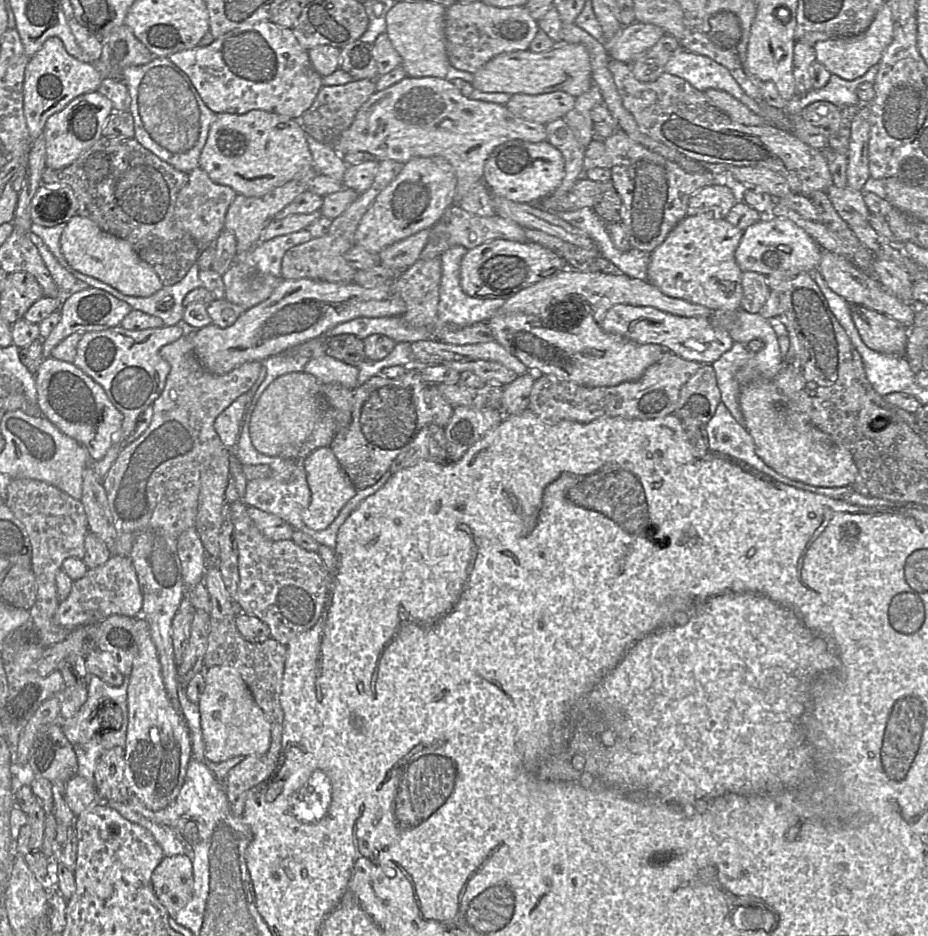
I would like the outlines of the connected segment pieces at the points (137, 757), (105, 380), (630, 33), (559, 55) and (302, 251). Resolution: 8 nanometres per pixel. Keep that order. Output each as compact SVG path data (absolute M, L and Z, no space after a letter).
M142 616L130 619L142 622L144 629L139 629L140 649L128 676L124 777L131 794L157 811L172 804L180 793L192 758L191 739L183 715L168 695L148 622Z
M119 325L83 333L72 363L100 384L122 413L120 431L124 438L130 435L139 415L153 404L165 387L171 367L161 357L160 349L183 336L183 329L179 325L144 330L126 330Z
M634 21L621 27L618 34L607 43L607 50L611 59L630 63L664 35L665 31L656 25Z
M556 44L545 52L530 50L502 53L474 73L473 87L481 92L514 94L546 94L566 92L579 97L592 86L591 67L586 48L581 44Z
M381 160L379 168L371 187L359 194L357 199L338 217L332 219L328 232L308 242L288 249L281 261L280 277L283 280L313 279L334 283L353 282L356 270L345 260L344 255L354 246L354 235L358 224L368 210L376 196L401 172L401 162L396 160Z

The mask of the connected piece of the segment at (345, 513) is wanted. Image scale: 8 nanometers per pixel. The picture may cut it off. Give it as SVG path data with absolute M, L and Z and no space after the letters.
M388 470L383 477L377 481L374 485L358 489L355 493L354 497L351 498L347 504L342 508L338 516L335 520L323 530L314 530L314 529L306 529L302 530L296 527L295 531L303 532L316 541L318 541L322 545L326 545L332 549L334 549L336 541L335 541L335 534L337 530L339 530L340 526L346 520L346 518L350 515L350 513L356 509L356 507L360 504L362 500L364 500L367 496L375 493L379 488L381 488L386 481L390 478L390 471Z

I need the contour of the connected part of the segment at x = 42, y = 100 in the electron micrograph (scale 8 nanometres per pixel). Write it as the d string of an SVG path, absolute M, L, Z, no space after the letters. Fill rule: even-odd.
M48 38L32 56L25 69L23 83L23 111L29 132L30 146L43 137L47 119L61 111L76 97L97 92L104 77L94 64L72 57L59 38Z

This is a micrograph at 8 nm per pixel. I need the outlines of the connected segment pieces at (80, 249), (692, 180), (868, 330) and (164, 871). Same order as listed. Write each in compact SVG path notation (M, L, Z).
M73 216L66 222L60 237L60 249L70 268L96 278L124 295L149 297L164 286L154 269L139 258L126 240L102 231L89 218Z
M620 128L601 140L611 156L611 182L622 201L621 225L631 247L649 254L688 216L690 197L720 178L712 171L687 173L678 164L632 140Z
M852 306L851 314L863 342L869 348L881 353L905 357L909 327L863 306Z
M184 855L164 856L151 876L155 895L173 918L192 898L193 868Z

